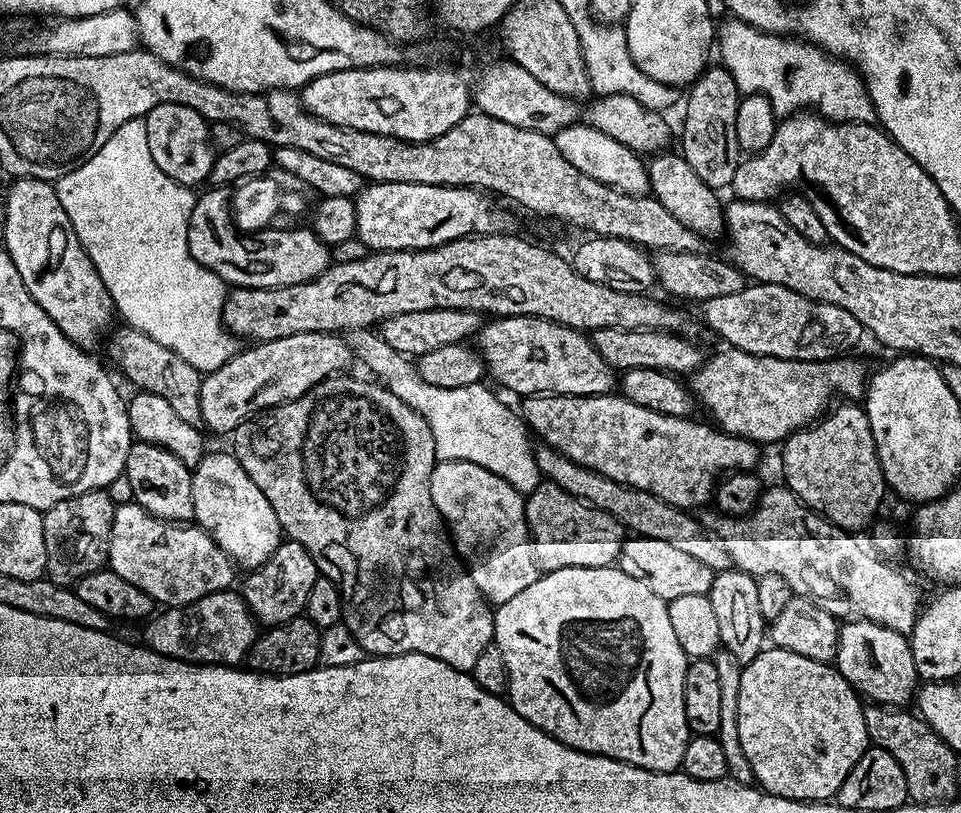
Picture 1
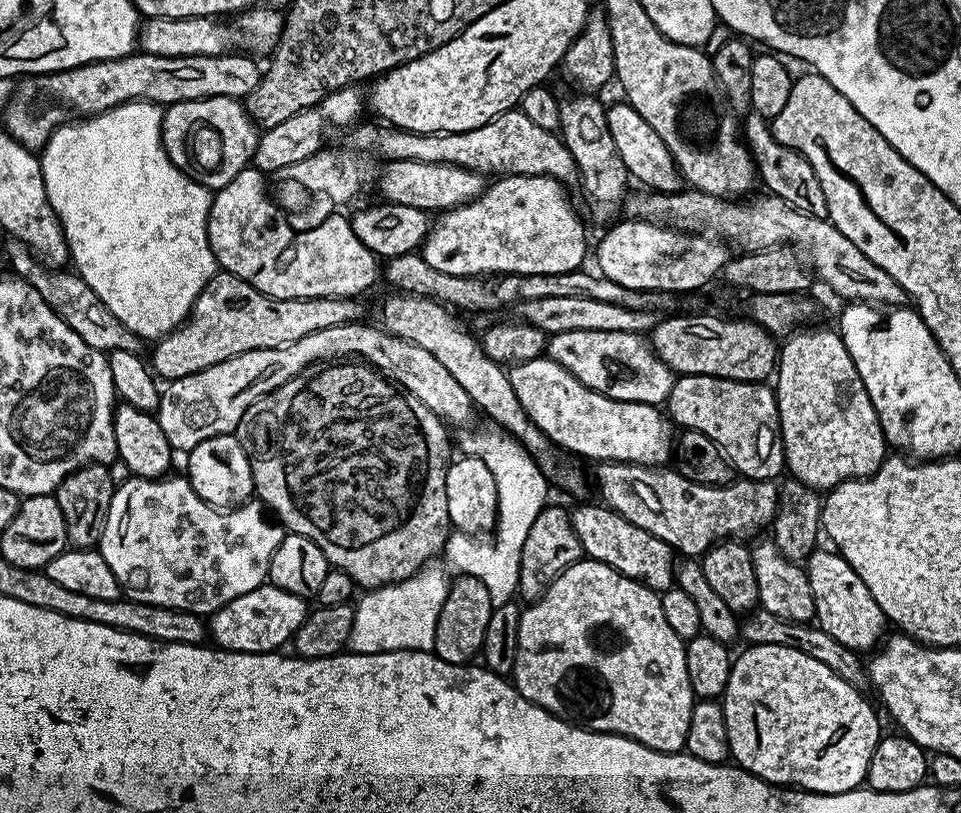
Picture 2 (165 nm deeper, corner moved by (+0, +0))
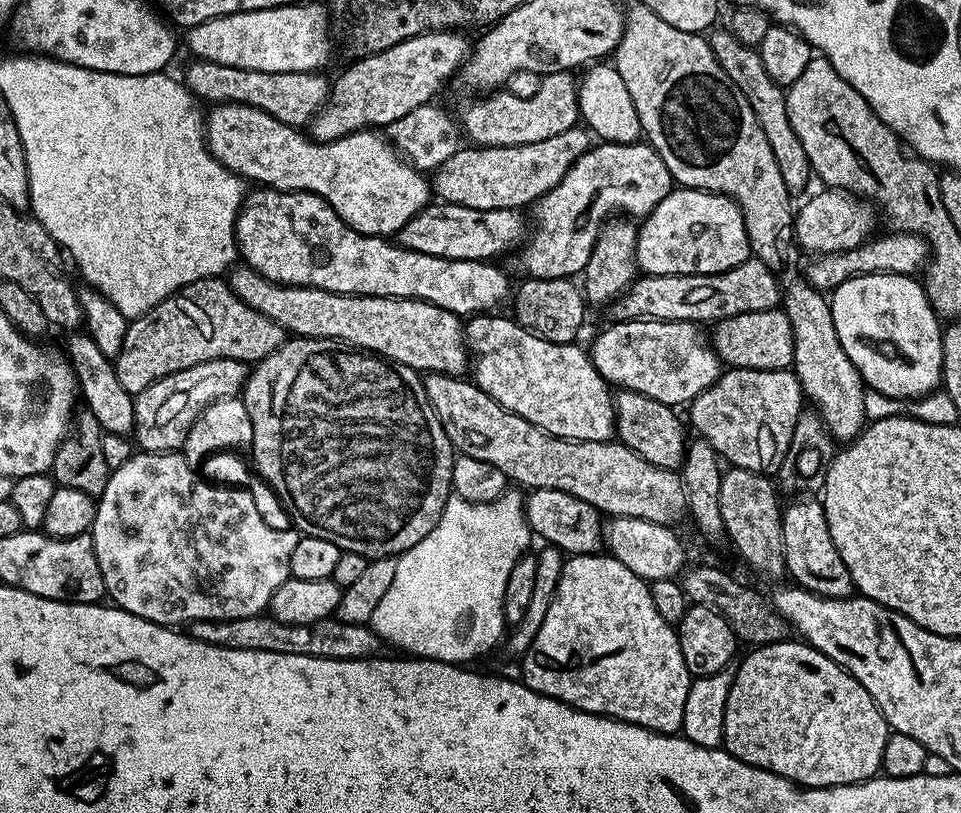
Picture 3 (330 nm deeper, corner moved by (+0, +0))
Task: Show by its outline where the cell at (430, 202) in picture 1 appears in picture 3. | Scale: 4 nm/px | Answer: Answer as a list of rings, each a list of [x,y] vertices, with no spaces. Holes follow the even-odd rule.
[[[647,142],[634,144],[597,143],[566,170],[562,182],[531,205],[532,220],[536,229],[531,229],[519,249],[520,264],[533,280],[550,278],[576,278],[590,262],[590,250],[598,238],[604,221],[620,213],[632,218],[649,216],[670,194],[674,181],[666,162]]]

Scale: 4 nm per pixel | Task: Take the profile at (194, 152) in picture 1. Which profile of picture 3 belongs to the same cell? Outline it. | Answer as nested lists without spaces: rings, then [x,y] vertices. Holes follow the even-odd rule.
[[[218,104],[211,111],[212,113],[209,111],[206,116],[204,138],[208,141],[208,149],[212,151],[212,157],[218,162],[222,162],[222,166],[226,166],[235,176],[239,176],[245,181],[251,182],[251,180],[256,180],[252,182],[265,188],[276,188],[279,192],[313,192],[316,196],[321,196],[349,226],[362,234],[366,234],[367,236],[382,236],[385,238],[395,237],[396,233],[402,230],[402,226],[406,226],[406,222],[410,222],[410,218],[414,218],[414,214],[421,212],[430,202],[429,177],[421,172],[420,169],[413,168],[379,131],[365,130],[363,132],[355,132],[349,136],[338,138],[334,142],[319,144],[316,140],[305,135],[303,131],[292,128],[288,124],[278,122],[278,118],[274,118],[254,106],[246,106],[245,104]]]

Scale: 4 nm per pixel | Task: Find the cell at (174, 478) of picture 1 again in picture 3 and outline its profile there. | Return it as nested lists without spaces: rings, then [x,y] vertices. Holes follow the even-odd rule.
[[[76,330],[68,340],[66,355],[68,363],[76,371],[78,392],[86,403],[87,411],[98,418],[101,429],[105,433],[113,432],[119,436],[131,437],[134,432],[134,406],[136,405],[133,393],[126,391],[122,382],[116,377],[116,365],[102,350],[98,350],[98,342],[88,335],[87,331]]]

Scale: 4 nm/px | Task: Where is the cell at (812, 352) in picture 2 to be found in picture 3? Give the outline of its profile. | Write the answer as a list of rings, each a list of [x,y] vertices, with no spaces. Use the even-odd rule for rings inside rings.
[[[642,2],[627,5],[624,33],[614,53],[614,67],[618,74],[622,74],[622,82],[626,82],[630,98],[634,98],[634,110],[638,110],[647,143],[659,154],[662,162],[666,162],[666,170],[670,170],[673,181],[681,188],[700,188],[703,192],[729,196],[742,210],[751,255],[776,273],[782,285],[782,310],[790,318],[796,339],[792,363],[796,377],[800,379],[800,389],[824,419],[833,441],[855,440],[866,427],[866,385],[838,342],[829,297],[812,287],[807,279],[802,278],[801,269],[800,272],[796,269],[796,259],[802,256],[802,252],[794,239],[794,196],[786,182],[782,182],[782,170],[778,170],[778,162],[774,162],[774,150],[770,150],[770,142],[766,142],[766,134],[762,134],[762,126],[758,126],[758,118],[754,118],[754,110],[750,110],[746,94],[742,94],[742,90],[730,82],[726,70],[718,66],[712,47],[701,33],[678,30],[670,26],[670,22],[662,22],[662,18]]]

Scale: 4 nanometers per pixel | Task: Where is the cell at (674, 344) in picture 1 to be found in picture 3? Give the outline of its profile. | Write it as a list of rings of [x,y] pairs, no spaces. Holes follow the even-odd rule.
[[[779,307],[726,318],[719,321],[712,330],[710,343],[716,349],[716,355],[728,368],[778,370],[793,367],[792,359],[796,349],[794,330],[790,324],[790,318]]]

